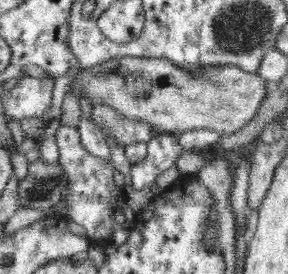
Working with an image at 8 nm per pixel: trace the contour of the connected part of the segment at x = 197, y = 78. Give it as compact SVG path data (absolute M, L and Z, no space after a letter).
M128 57L110 59L108 62L100 63L100 66L80 70L70 81L66 92L72 92L78 101L83 95L91 105L100 103L116 107L124 118L149 123L160 134L180 135L194 129L209 128L228 135L242 129L256 117L260 105L268 95L267 82L260 74L247 72L233 65L212 67L211 70L204 69L204 71L191 73L191 71L183 71L175 67L168 59Z

